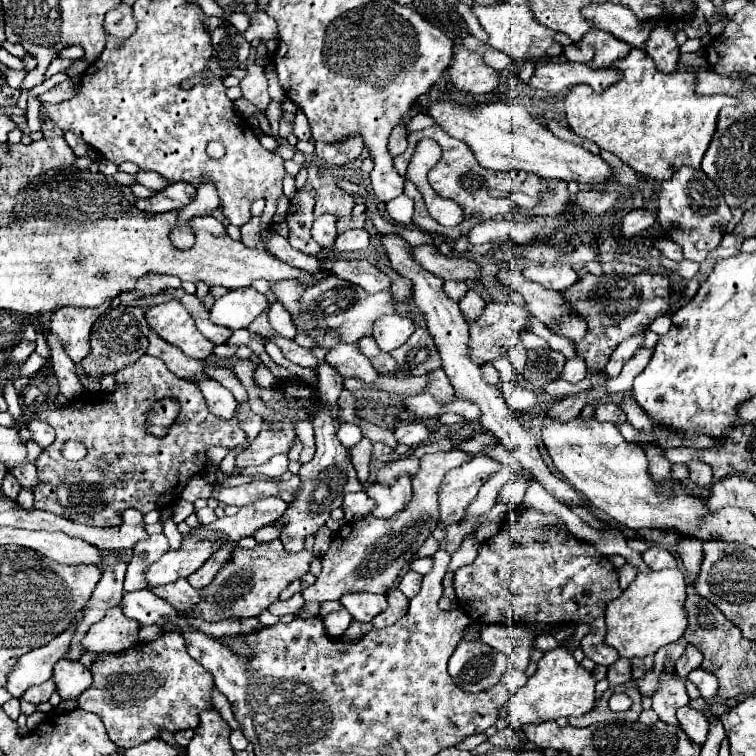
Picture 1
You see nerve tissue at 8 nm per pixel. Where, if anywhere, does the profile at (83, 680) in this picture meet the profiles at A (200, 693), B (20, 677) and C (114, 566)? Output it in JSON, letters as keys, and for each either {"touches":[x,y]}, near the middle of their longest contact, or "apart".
{"A":{"touches":[90,684]},"B":{"touches":[54,666]},"C":{"touches":[72,659]}}

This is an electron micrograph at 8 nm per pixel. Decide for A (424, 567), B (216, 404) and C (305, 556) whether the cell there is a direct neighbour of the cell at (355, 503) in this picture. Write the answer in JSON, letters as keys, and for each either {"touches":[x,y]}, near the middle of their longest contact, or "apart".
{"A":"apart","B":"apart","C":"apart"}

